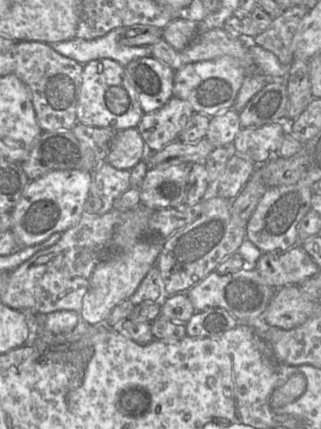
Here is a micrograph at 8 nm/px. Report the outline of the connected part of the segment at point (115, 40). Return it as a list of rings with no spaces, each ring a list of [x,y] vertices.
[[[119,26],[104,36],[95,39],[73,39],[48,43],[58,53],[74,59],[84,65],[91,60],[111,58],[125,67],[129,62],[140,57],[151,56],[151,45],[126,46],[119,43],[120,35],[127,30]]]

